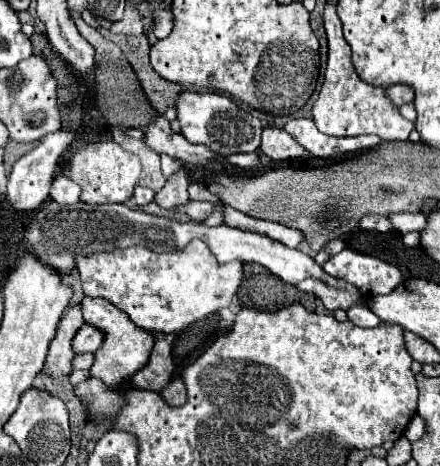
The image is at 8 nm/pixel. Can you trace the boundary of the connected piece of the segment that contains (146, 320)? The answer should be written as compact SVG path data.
M199 238L193 239L183 251L173 251L173 253L155 253L145 247L129 247L129 249L113 249L89 257L79 257L77 269L87 297L107 299L115 307L125 311L137 327L145 331L165 331L165 333L179 333L189 325L193 325L195 321L205 319L207 315L229 307L231 299L235 297L243 281L243 261L219 265L213 259L209 247L205 247L205 243Z

